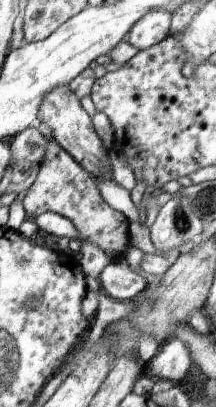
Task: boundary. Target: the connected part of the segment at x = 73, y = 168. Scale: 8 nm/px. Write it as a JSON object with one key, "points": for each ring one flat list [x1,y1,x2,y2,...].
{"points":[[38,125,39,130,49,139,48,147,34,183,27,189,23,199,27,219,33,220,46,212,56,212,69,219,80,240,100,247,110,259,121,259,129,243,130,221,124,213,104,201,97,183,58,142,51,137,46,127]]}

